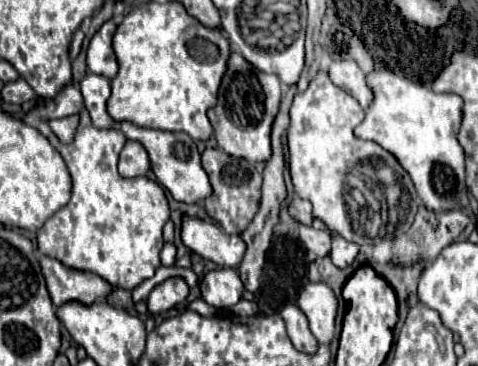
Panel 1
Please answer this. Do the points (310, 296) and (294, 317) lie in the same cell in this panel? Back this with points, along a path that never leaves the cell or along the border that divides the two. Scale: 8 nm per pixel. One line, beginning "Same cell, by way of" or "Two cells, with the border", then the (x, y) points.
Two cells, with the border (295, 303), (304, 312), (306, 318), (308, 318), (310, 330), (319, 344)

